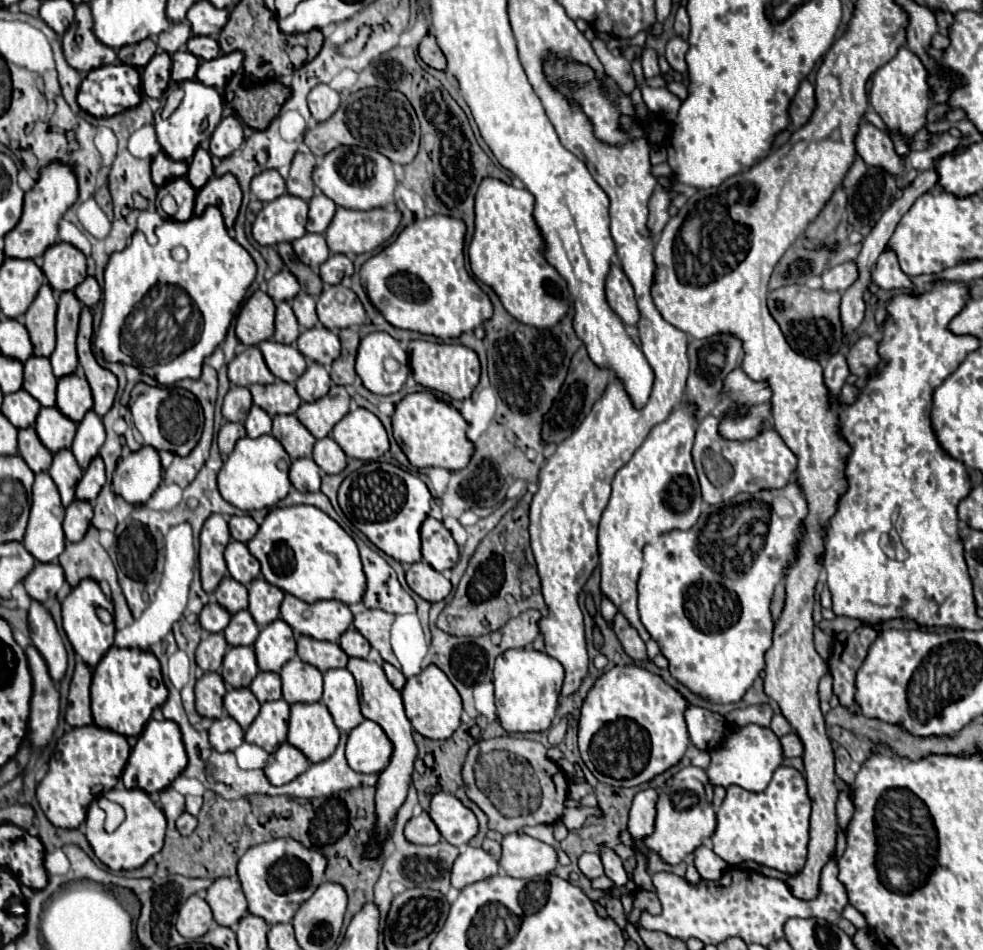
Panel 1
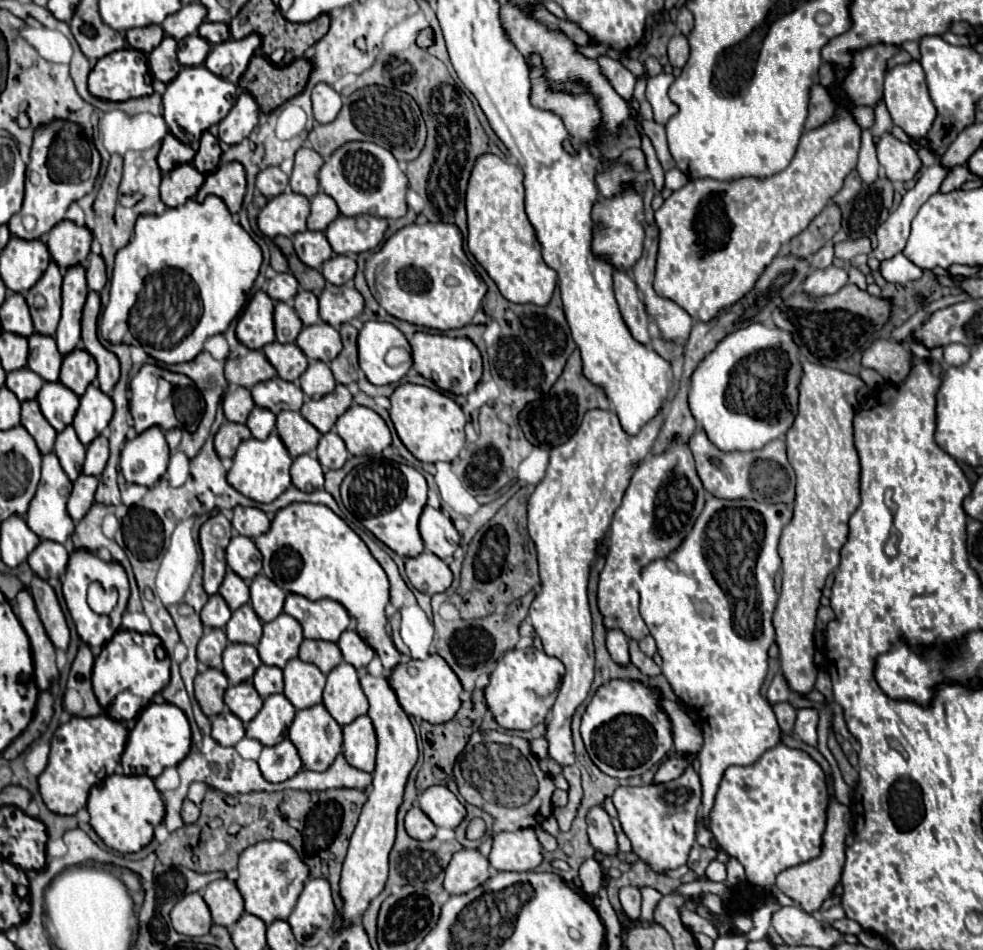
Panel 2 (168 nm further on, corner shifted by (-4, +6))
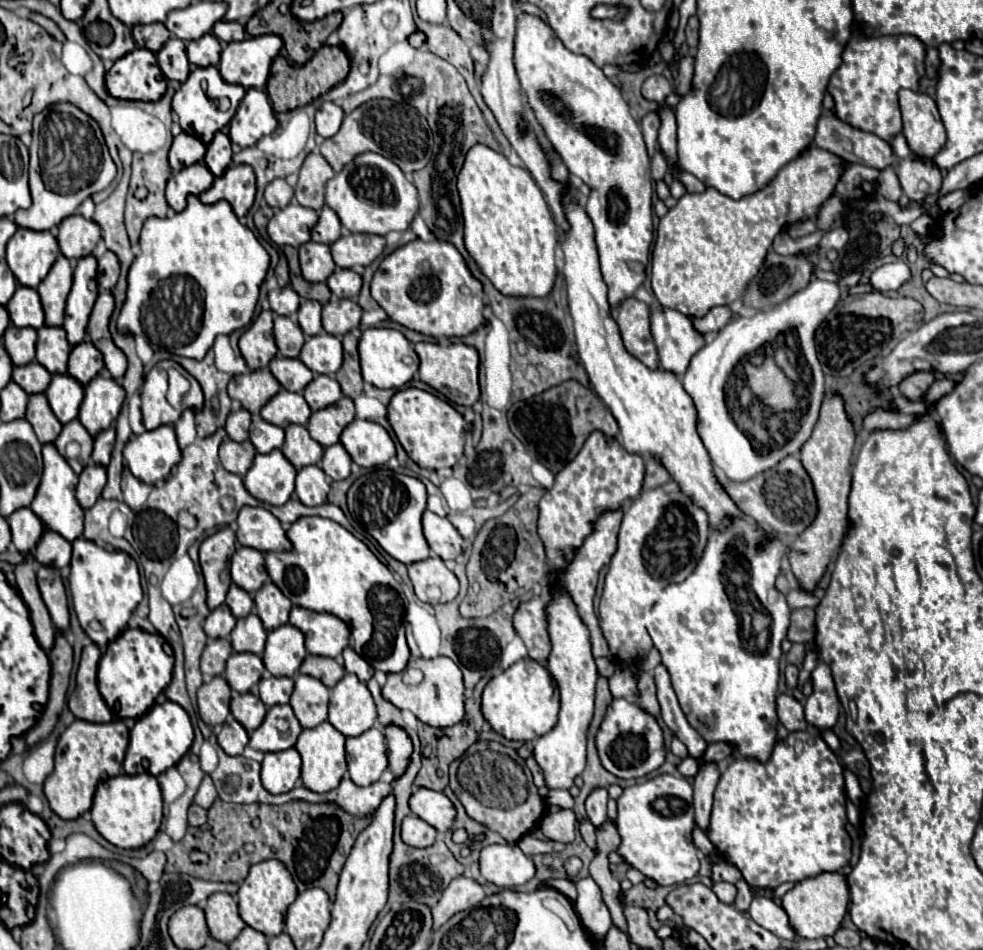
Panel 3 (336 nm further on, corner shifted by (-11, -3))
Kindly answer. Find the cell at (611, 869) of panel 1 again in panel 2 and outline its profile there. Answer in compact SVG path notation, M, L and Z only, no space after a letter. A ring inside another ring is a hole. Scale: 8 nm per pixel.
M594 807L588 813L588 837L596 851L604 857L614 857L618 853L618 841L608 813L602 807Z

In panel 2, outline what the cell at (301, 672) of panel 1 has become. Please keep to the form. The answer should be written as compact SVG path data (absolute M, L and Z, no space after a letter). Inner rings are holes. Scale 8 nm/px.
M290 659L284 667L284 695L296 709L306 709L322 703L326 675L312 663Z

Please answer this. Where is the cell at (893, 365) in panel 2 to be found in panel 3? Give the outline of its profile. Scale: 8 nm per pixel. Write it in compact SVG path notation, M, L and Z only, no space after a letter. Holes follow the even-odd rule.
M921 372L921 374L911 374L909 378L905 378L905 382L901 382L901 392L907 400L917 402L923 400L925 392L929 390L929 386L935 382L935 376L931 372Z

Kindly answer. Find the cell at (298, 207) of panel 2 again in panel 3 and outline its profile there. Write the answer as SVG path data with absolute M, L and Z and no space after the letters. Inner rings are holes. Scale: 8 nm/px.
M291 202L289 206L275 212L275 216L267 224L267 232L271 240L279 246L295 246L309 242L311 228L317 224L317 212L311 208L305 208L297 202Z

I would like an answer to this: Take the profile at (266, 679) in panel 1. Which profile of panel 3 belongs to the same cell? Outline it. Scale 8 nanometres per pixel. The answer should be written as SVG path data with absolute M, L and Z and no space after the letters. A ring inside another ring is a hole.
M265 676L259 682L259 698L265 706L277 706L287 704L293 692L293 678L275 678Z

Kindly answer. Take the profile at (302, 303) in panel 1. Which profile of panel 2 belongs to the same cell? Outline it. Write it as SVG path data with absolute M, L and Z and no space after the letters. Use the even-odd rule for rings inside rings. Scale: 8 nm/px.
M300 289L298 295L294 297L294 309L300 315L300 319L302 319L304 325L314 325L314 323L320 321L318 299L316 299L316 295L312 291Z

